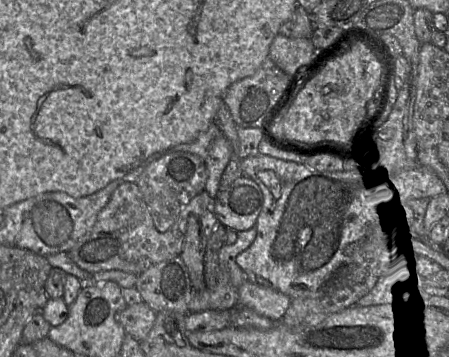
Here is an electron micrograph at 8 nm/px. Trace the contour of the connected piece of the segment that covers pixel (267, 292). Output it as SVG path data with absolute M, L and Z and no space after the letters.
M245 280L238 287L238 305L249 308L261 316L279 322L287 311L291 298L270 287Z

